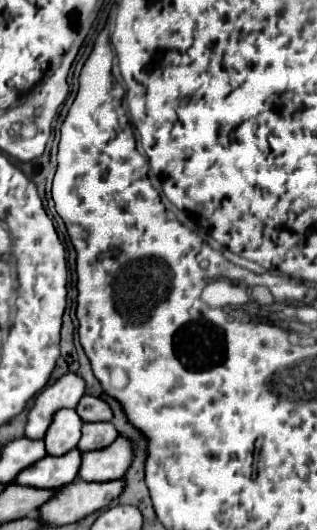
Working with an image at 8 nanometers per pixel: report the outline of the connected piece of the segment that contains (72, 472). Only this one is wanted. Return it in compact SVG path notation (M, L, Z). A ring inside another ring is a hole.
M78 449L68 451L66 455L52 457L46 455L38 463L26 467L16 475L16 483L30 485L30 487L42 487L42 489L58 489L62 485L72 483L78 477L82 453Z

